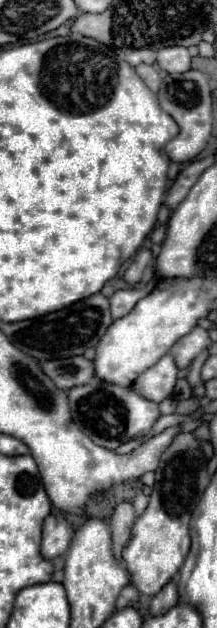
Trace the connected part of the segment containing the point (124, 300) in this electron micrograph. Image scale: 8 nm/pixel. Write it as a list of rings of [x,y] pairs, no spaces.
[[[117,290],[111,296],[111,316],[113,318],[121,318],[125,314],[129,314],[135,304],[147,294],[147,290]]]

